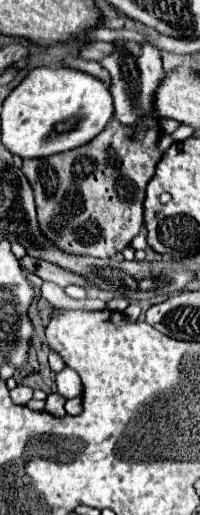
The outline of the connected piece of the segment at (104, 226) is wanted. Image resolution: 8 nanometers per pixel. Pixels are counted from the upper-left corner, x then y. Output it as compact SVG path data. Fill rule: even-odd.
M145 115L137 127L127 127L115 117L107 123L107 127L89 143L51 155L45 159L25 159L23 173L27 175L37 203L37 219L43 235L63 253L69 255L87 255L99 259L111 259L123 249L131 247L131 241L139 235L143 227L143 201L145 201L145 187L155 173L157 163L163 157L159 149L161 141L161 127L153 115Z

